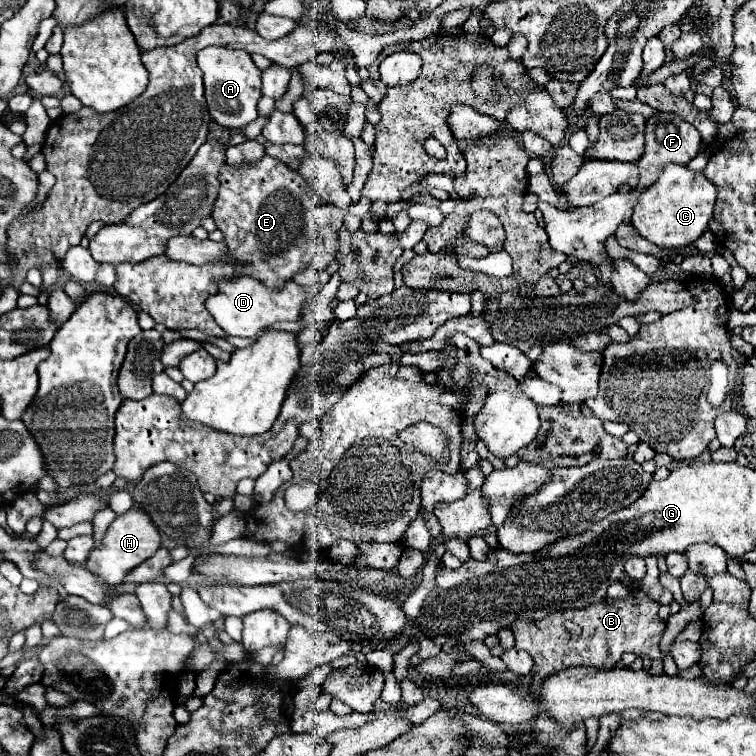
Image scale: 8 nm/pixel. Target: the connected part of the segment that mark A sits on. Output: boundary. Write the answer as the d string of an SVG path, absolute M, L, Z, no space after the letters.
M204 47L198 51L198 67L204 73L204 97L208 103L210 117L224 127L244 127L258 117L256 103L260 99L260 81L262 73L250 59L250 55L242 49L230 47Z

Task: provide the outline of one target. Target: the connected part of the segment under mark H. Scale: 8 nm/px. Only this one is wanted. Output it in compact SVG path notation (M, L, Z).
M132 507L128 509L126 513L118 515L108 531L104 533L104 539L102 539L102 545L92 549L88 561L86 561L86 567L88 571L96 573L98 581L108 589L108 591L114 591L118 585L124 583L124 575L140 565L142 561L146 561L148 557L152 557L156 551L160 549L160 533L156 529L156 525L152 523L152 519L148 517L148 513L142 509L142 507Z

